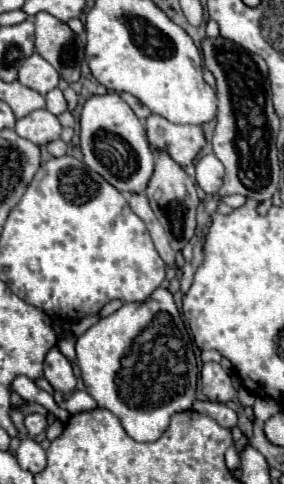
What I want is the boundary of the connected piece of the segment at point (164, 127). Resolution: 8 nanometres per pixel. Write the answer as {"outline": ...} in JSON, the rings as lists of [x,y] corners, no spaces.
{"outline":[[[152,114],[146,120],[146,132],[152,148],[166,150],[180,166],[194,162],[204,146],[204,132],[200,126],[172,124],[158,114]]]}

